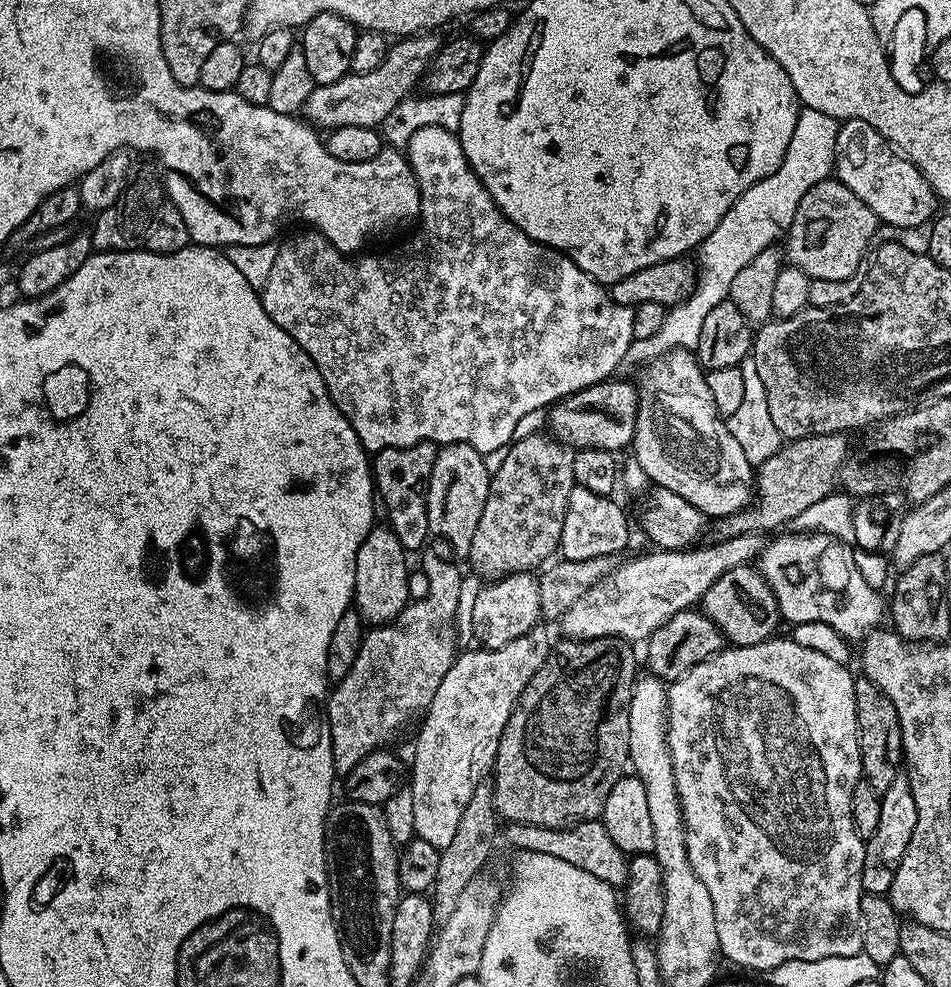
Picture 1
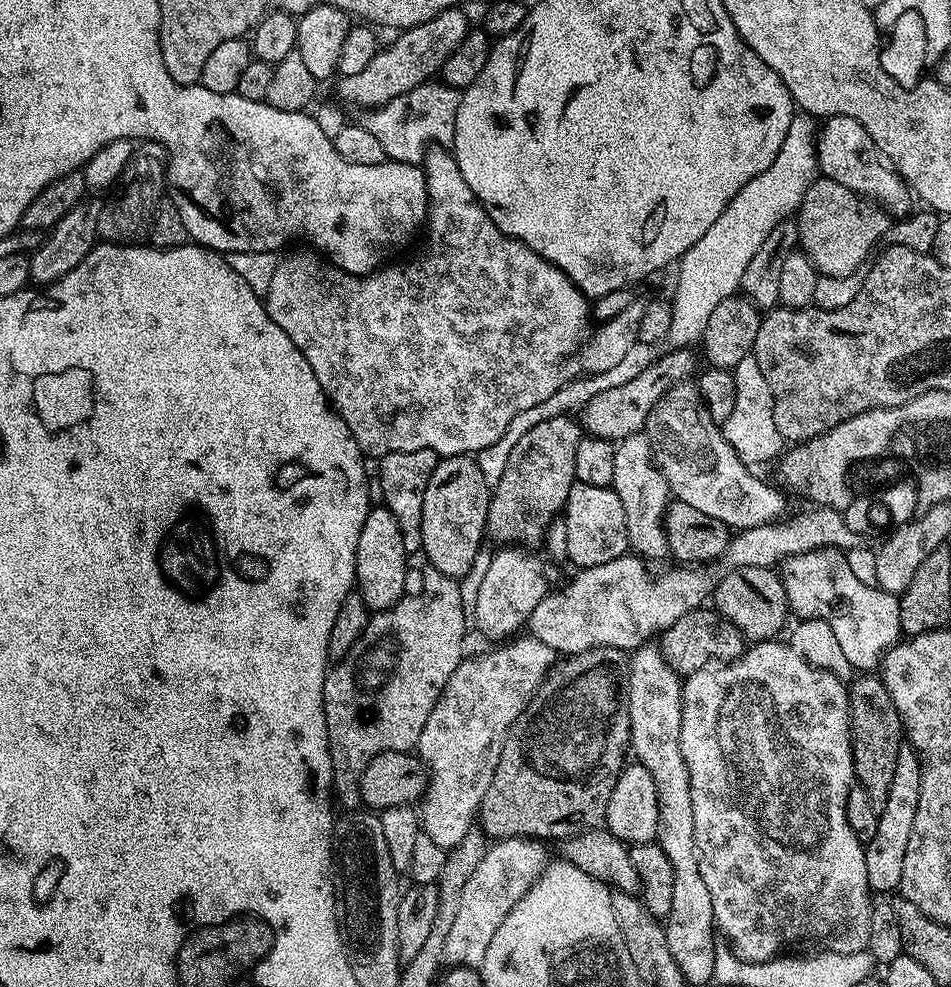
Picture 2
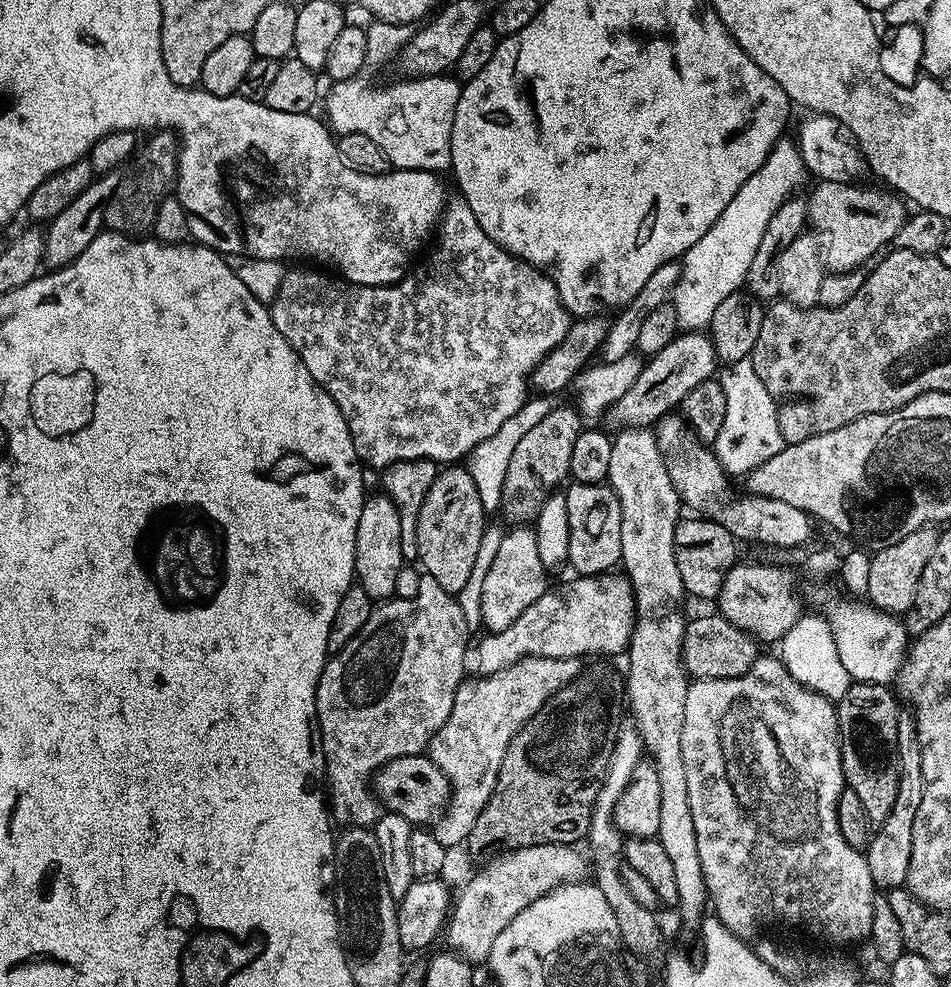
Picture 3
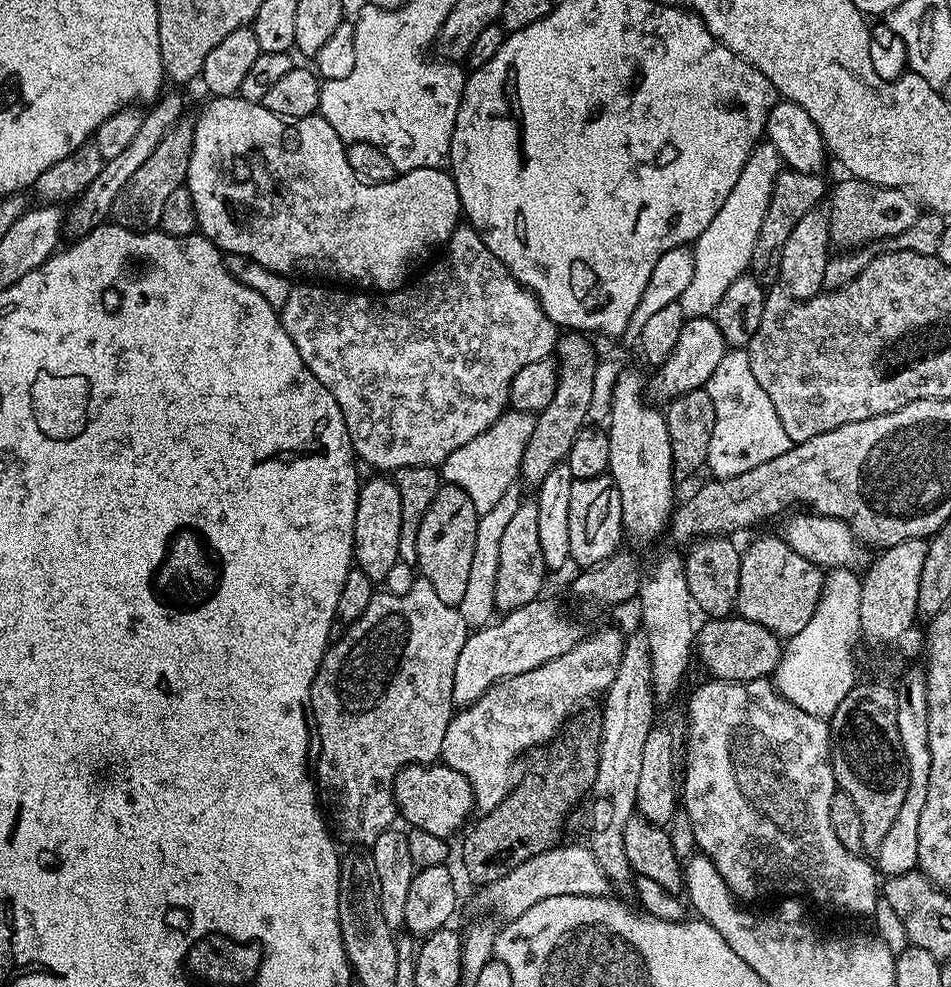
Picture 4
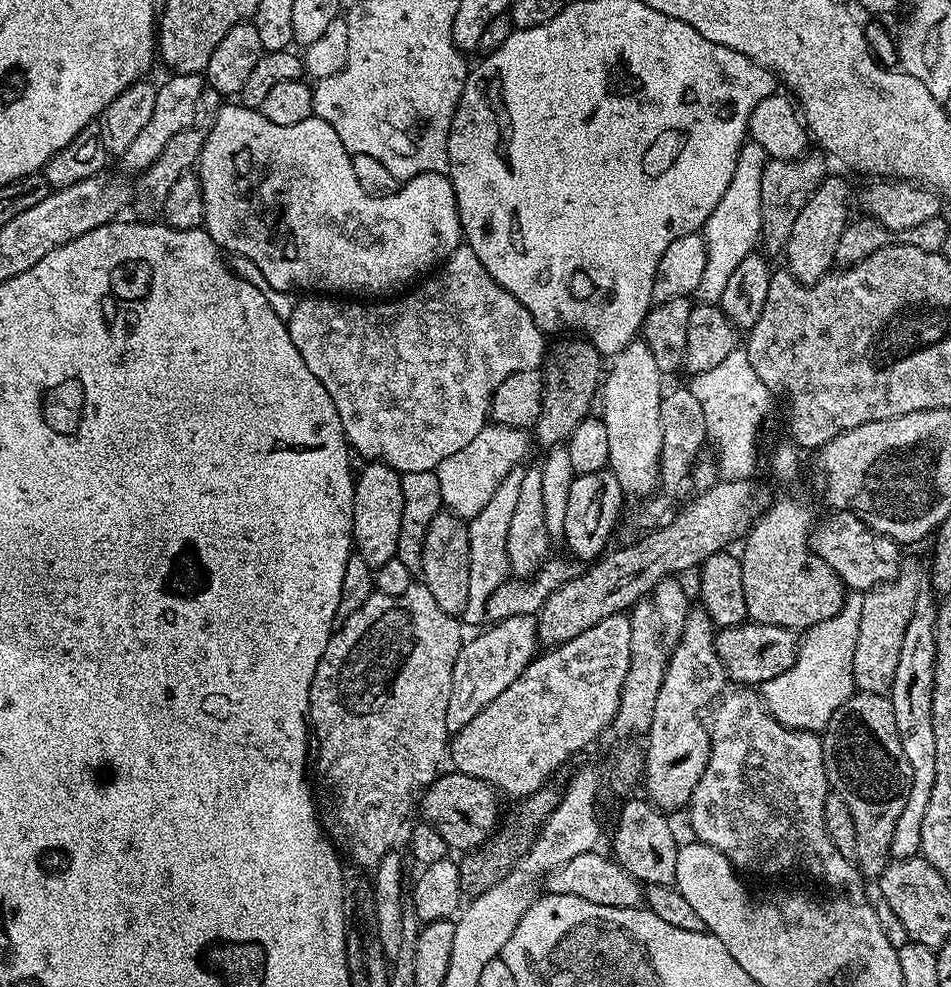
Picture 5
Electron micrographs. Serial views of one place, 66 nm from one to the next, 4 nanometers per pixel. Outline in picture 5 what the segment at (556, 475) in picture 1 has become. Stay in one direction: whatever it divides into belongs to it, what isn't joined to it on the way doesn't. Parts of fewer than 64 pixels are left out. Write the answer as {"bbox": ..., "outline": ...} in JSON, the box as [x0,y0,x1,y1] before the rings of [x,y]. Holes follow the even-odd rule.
{"bbox":[534,338,602,450],"outline":[[[587,338],[560,340],[547,349],[542,365],[544,374],[544,401],[542,414],[534,429],[536,440],[544,450],[563,445],[574,434],[574,426],[593,411],[592,399],[597,399],[602,384],[602,354],[595,343]]]}

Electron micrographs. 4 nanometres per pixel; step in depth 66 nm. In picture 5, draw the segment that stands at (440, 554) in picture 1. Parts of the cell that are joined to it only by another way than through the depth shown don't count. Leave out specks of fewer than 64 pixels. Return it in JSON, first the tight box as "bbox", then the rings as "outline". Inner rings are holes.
{"bbox":[308,582,466,869],"outline":[[[413,582],[404,594],[397,597],[377,591],[370,598],[366,598],[366,602],[362,602],[362,606],[333,631],[326,650],[318,662],[314,682],[310,682],[308,699],[308,719],[311,731],[314,733],[314,764],[316,760],[314,800],[318,805],[318,819],[324,835],[332,841],[337,853],[345,861],[353,860],[360,868],[375,869],[376,864],[382,862],[384,855],[397,847],[396,835],[399,834],[400,827],[407,822],[408,815],[414,812],[414,805],[424,789],[436,781],[441,771],[440,763],[449,755],[450,733],[446,726],[446,706],[450,702],[450,682],[454,678],[454,662],[460,653],[461,644],[466,639],[465,633],[460,633],[460,628],[462,629],[461,621],[455,616],[446,614],[446,610],[440,609],[427,586],[422,582]]]}

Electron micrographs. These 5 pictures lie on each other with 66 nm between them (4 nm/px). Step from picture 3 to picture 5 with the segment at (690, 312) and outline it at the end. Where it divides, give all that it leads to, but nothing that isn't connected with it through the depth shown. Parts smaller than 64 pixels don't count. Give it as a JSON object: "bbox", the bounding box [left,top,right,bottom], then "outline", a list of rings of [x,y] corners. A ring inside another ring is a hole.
{"bbox":[695,139,770,304],"outline":[[[749,139],[742,147],[738,154],[738,166],[734,166],[734,178],[730,178],[730,186],[726,186],[726,194],[722,194],[722,202],[718,202],[718,206],[714,206],[714,214],[710,214],[710,218],[704,223],[702,235],[704,241],[708,243],[706,246],[706,270],[702,270],[702,282],[696,287],[695,295],[699,297],[703,303],[716,304],[722,298],[722,290],[726,290],[726,282],[730,282],[730,274],[734,274],[738,262],[742,262],[742,258],[753,255],[755,246],[757,247],[760,240],[760,223],[762,222],[762,210],[760,203],[762,202],[762,170],[768,165],[770,157],[766,154],[766,150],[762,150],[762,146],[758,146],[758,142]]]}

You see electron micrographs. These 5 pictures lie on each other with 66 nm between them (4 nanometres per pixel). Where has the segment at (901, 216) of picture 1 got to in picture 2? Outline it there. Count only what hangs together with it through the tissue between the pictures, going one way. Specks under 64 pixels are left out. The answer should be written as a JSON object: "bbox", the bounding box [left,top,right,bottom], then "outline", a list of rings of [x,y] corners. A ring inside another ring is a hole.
{"bbox":[814,116,913,214],"outline":[[[845,116],[827,117],[823,124],[824,129],[821,132],[819,129],[814,140],[816,167],[821,177],[838,182],[870,200],[875,200],[892,214],[904,214],[913,207],[913,193],[896,169],[879,159],[876,161],[868,157],[868,151],[873,151],[874,145],[861,124]]]}

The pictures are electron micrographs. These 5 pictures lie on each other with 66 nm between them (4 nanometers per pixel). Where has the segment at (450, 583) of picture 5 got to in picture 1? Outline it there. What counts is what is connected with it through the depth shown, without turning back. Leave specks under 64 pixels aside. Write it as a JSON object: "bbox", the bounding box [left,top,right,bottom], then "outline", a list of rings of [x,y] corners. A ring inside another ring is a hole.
{"bbox":[428,444,490,558],"outline":[[[469,444],[443,445],[437,451],[434,470],[428,479],[429,533],[435,539],[446,541],[456,558],[467,557],[470,542],[474,542],[474,530],[478,530],[478,518],[482,518],[482,506],[486,506],[490,473],[484,457],[485,453],[474,450]]]}

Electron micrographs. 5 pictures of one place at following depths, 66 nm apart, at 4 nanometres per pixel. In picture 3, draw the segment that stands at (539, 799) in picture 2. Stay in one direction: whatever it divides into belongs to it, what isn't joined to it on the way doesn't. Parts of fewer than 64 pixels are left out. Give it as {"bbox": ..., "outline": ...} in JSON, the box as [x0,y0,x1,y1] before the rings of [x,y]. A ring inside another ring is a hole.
{"bbox":[466,752,595,856],"outline":[[[512,752],[512,756],[502,758],[494,794],[490,794],[490,802],[486,802],[482,814],[478,814],[478,822],[474,822],[468,835],[466,848],[478,856],[534,845],[575,845],[587,835],[595,801],[591,789],[571,789],[571,784],[564,788],[560,780],[532,772],[532,768],[520,760],[520,752]]]}

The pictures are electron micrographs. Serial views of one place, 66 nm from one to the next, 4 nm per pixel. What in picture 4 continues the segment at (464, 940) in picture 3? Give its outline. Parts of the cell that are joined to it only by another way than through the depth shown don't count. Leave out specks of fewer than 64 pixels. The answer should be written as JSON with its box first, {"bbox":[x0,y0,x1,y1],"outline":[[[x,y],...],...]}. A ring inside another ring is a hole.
{"bbox":[479,843,610,921],"outline":[[[587,843],[570,844],[566,848],[553,846],[547,851],[538,853],[528,861],[514,866],[502,878],[483,885],[479,889],[480,904],[484,908],[493,908],[505,921],[517,920],[530,906],[538,906],[546,898],[563,896],[608,896],[610,883],[602,867],[594,858],[592,849]]]}

